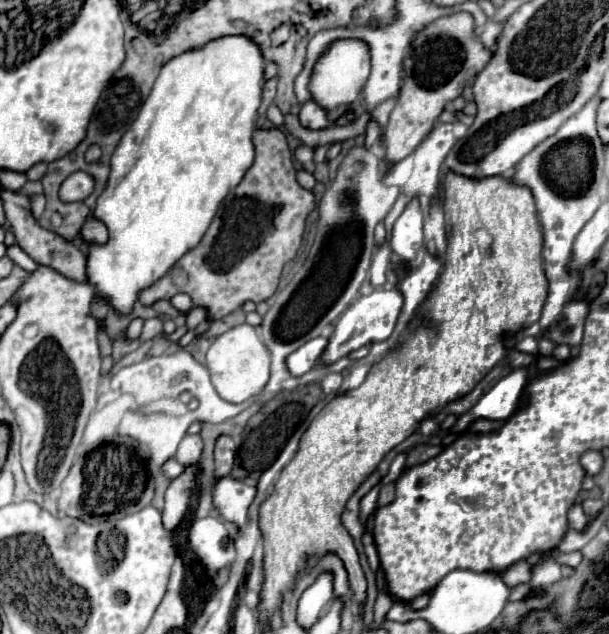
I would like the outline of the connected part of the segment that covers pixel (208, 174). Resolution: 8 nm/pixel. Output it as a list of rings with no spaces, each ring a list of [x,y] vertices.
[[[233,34],[233,36],[221,36],[215,38],[199,48],[187,50],[175,58],[171,58],[169,62],[163,64],[153,90],[149,94],[149,98],[143,102],[137,115],[137,120],[131,124],[131,128],[123,134],[121,142],[117,144],[113,156],[111,156],[111,184],[107,184],[105,192],[97,198],[97,206],[93,210],[93,216],[99,218],[101,222],[105,222],[107,230],[109,230],[109,242],[105,246],[91,246],[89,248],[89,256],[87,256],[87,282],[95,284],[95,292],[97,296],[109,298],[111,306],[121,312],[127,314],[131,312],[135,300],[139,298],[141,288],[147,288],[149,284],[157,282],[187,250],[195,248],[199,244],[199,240],[203,238],[205,230],[209,228],[221,200],[241,182],[241,178],[245,176],[245,172],[249,170],[249,166],[253,164],[253,130],[255,130],[255,118],[257,118],[257,108],[261,104],[261,96],[263,96],[263,84],[265,84],[265,58],[261,52],[261,46],[243,34]]]

